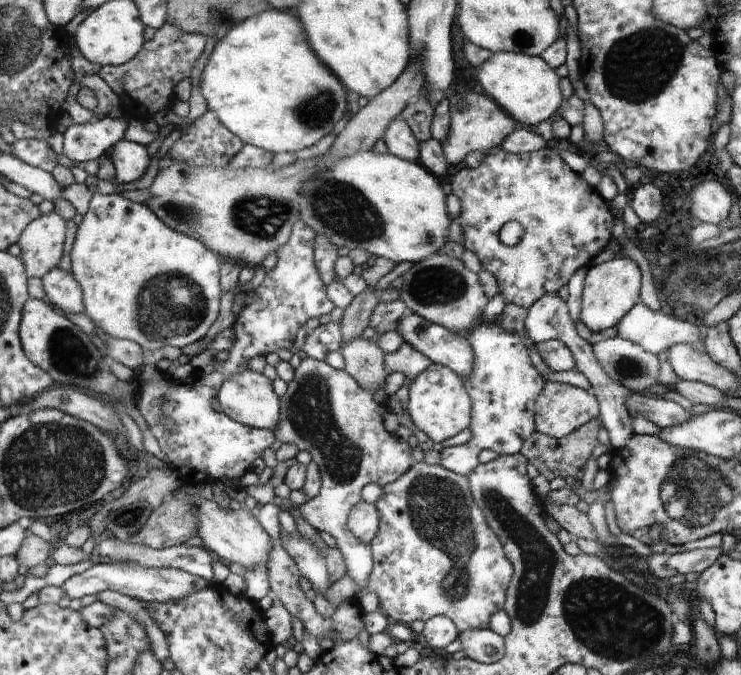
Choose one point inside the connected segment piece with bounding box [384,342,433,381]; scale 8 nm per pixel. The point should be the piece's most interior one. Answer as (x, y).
(408, 360)

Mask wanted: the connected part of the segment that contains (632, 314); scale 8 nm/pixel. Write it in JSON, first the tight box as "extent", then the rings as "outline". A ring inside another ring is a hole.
{"extent":[616,301,705,356],"outline":[[[639,301],[626,313],[626,316],[622,318],[621,322],[616,325],[616,332],[618,337],[630,340],[634,344],[640,344],[646,352],[650,352],[654,356],[664,353],[671,346],[684,342],[690,344],[690,346],[694,346],[698,352],[705,352],[705,342],[702,340],[702,334],[700,334],[698,326],[678,319],[678,316],[675,316],[669,311],[653,312],[642,301]]]}

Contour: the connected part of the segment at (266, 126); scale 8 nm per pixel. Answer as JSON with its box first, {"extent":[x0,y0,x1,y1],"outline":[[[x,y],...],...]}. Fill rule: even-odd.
{"extent":[199,9,348,154],"outline":[[[278,9],[256,14],[256,16],[248,18],[246,22],[240,22],[238,26],[234,26],[230,30],[228,37],[221,38],[216,42],[214,48],[212,48],[208,64],[202,70],[199,90],[206,99],[206,104],[208,104],[207,110],[212,110],[230,131],[233,131],[234,134],[238,135],[238,138],[245,142],[245,145],[256,146],[274,154],[278,152],[298,152],[298,150],[304,150],[304,148],[312,146],[322,136],[330,134],[334,130],[334,124],[344,116],[344,112],[348,112],[346,110],[346,92],[344,92],[342,84],[338,82],[338,78],[334,74],[330,74],[326,70],[325,63],[318,58],[313,48],[308,46],[308,35],[306,34],[305,27],[302,26],[302,22],[298,22],[292,14],[278,12]]]}

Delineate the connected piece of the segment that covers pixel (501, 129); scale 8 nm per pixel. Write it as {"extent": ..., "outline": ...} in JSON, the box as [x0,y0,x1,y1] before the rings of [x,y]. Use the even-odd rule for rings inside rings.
{"extent":[441,92,516,169],"outline":[[[460,92],[452,94],[450,99],[451,128],[447,140],[441,143],[444,156],[448,160],[448,166],[452,169],[466,160],[466,157],[474,151],[486,152],[490,148],[500,146],[505,138],[508,138],[516,124],[511,116],[508,116],[496,101],[485,92]]]}

